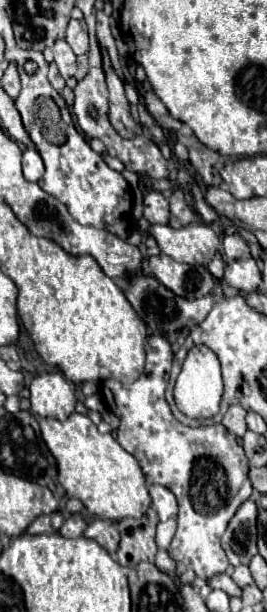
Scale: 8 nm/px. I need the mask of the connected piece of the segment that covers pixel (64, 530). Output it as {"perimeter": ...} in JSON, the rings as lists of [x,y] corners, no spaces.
{"perimeter":[[[69,515],[69,519],[59,529],[63,537],[81,537],[83,531],[85,531],[85,521],[81,519],[81,515]]]}

